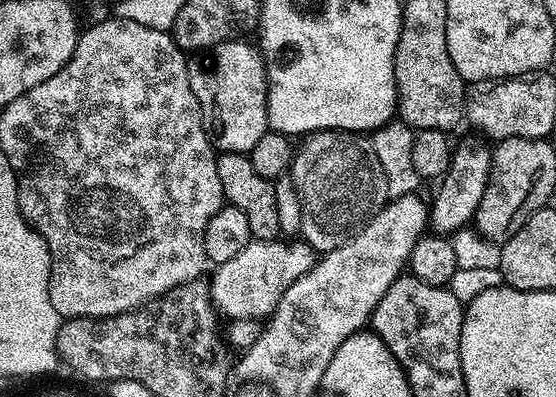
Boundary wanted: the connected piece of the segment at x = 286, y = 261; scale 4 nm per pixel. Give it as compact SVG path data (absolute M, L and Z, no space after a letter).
M250 240L250 243L244 247L242 252L237 253L235 257L231 257L231 260L220 263L214 268L215 273L211 279L211 285L209 284L207 289L209 299L217 299L215 303L233 303L233 307L237 307L237 311L241 311L241 319L245 319L245 311L253 311L254 321L267 319L278 307L282 293L303 273L309 271L312 264L313 250L304 241Z

